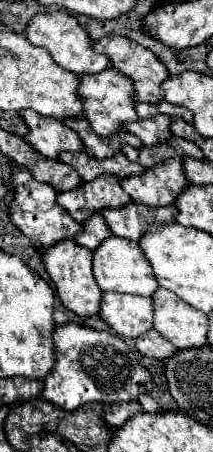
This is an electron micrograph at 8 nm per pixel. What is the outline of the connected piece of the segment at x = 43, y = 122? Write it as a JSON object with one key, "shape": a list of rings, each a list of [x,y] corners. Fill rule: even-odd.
{"shape":[[[23,109],[21,117],[29,127],[25,141],[33,145],[41,155],[57,159],[61,151],[81,151],[81,139],[77,139],[75,131],[65,127],[61,121],[37,115],[29,109]]]}

